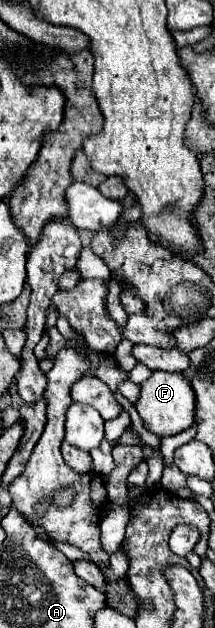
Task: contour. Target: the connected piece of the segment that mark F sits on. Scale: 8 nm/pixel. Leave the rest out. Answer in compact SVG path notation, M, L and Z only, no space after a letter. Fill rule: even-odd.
M153 371L153 375L141 383L141 395L135 409L143 417L145 427L157 437L175 435L195 423L195 391L191 391L191 383L183 373Z

